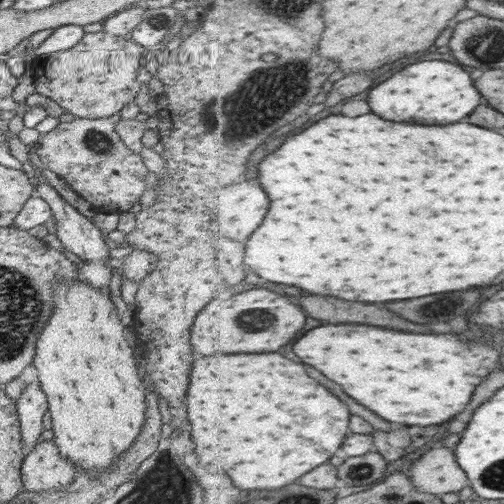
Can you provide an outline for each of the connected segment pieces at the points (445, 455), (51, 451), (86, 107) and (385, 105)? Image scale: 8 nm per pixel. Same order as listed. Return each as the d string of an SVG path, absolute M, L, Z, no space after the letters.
M455 447L429 449L415 461L410 472L415 488L429 494L451 494L470 486L468 474L457 462Z
M53 439L37 441L29 448L19 466L21 482L29 492L57 492L73 480L74 467L59 454Z
M105 31L84 33L75 46L67 50L60 50L46 54L33 63L36 93L49 100L73 116L84 119L107 118L118 114L121 108L133 99L141 90L141 83L137 81L137 69L143 66L143 56L146 47L132 41L125 40L122 35L110 35Z
M427 60L407 66L387 82L379 84L369 96L369 104L375 114L383 118L391 118L395 122L407 120L419 124L461 122L481 104L481 100L483 96L475 88L471 72L443 60Z

